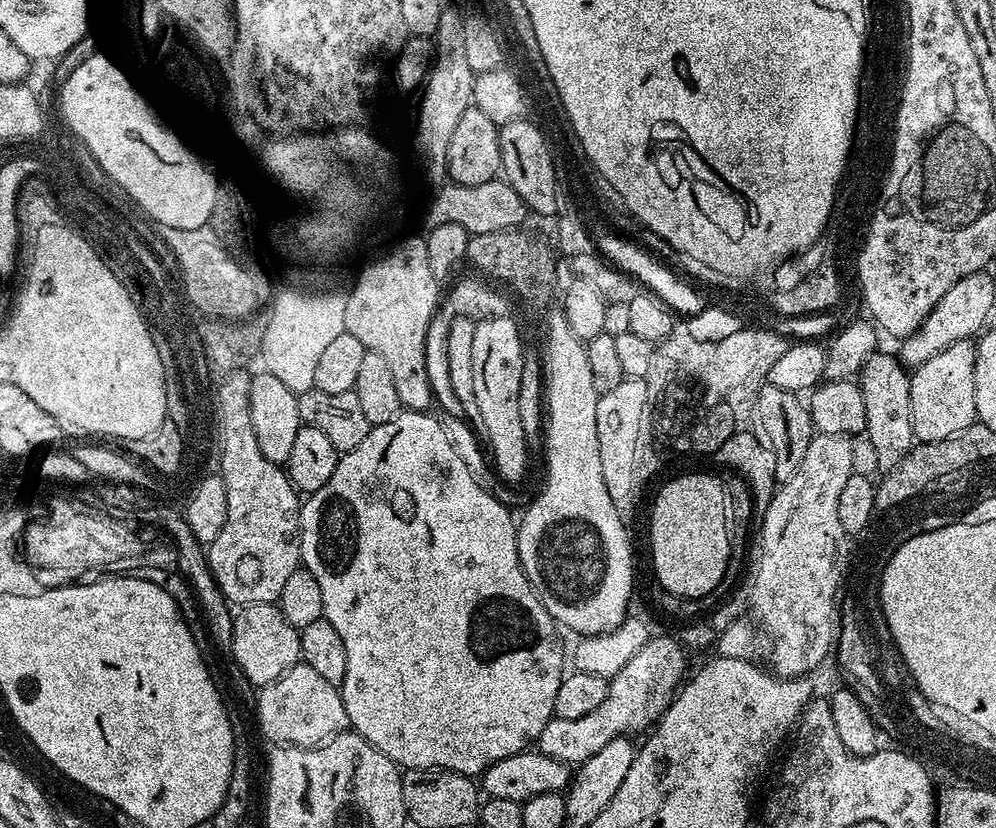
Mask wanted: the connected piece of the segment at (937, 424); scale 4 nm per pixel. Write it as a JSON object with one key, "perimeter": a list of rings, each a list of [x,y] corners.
{"perimeter":[[[971,339],[959,340],[926,362],[915,365],[910,376],[910,410],[912,434],[921,444],[929,444],[950,434],[966,430],[977,423],[976,395],[974,394],[974,366],[976,344]]]}

